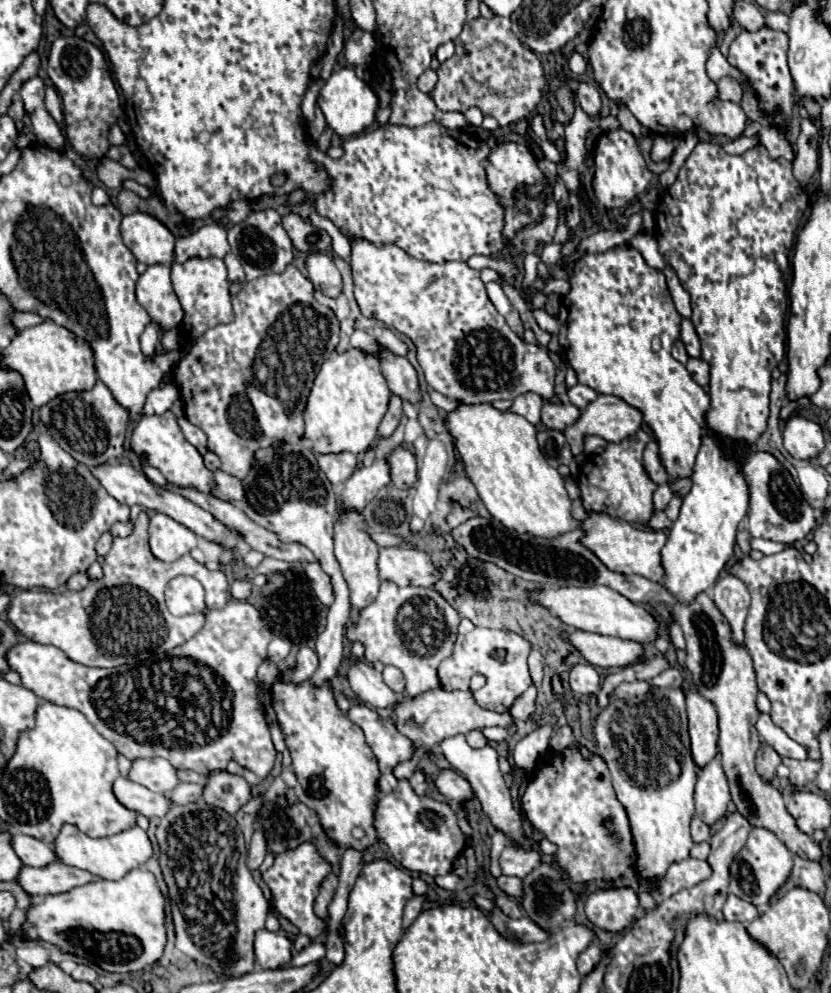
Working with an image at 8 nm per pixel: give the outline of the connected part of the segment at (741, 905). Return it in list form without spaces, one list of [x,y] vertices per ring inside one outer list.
[[[731,894],[727,898],[725,906],[723,906],[723,916],[725,916],[725,920],[751,922],[751,920],[757,920],[761,916],[761,912],[753,904],[749,904],[749,902],[745,902],[745,900]]]

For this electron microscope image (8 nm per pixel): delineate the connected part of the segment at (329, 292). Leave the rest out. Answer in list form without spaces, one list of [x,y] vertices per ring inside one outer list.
[[[321,252],[307,254],[305,268],[315,290],[331,298],[337,298],[341,294],[341,274],[327,254],[321,254]]]

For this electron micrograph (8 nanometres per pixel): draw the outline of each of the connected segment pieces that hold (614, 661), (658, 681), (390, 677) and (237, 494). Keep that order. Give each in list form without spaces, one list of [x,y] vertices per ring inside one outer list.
[[[575,630],[567,634],[567,642],[593,666],[613,668],[613,666],[627,666],[633,664],[641,654],[643,648],[639,642],[621,640],[613,636],[601,636],[591,632]]]
[[[669,668],[669,670],[665,670],[663,674],[659,674],[657,678],[653,678],[651,682],[655,684],[655,686],[681,686],[683,684],[683,674],[677,670],[677,668]]]
[[[385,666],[385,670],[383,670],[383,680],[385,680],[385,684],[387,684],[399,698],[403,698],[405,680],[403,680],[403,672],[399,672],[399,668],[395,668],[395,666]]]
[[[215,470],[211,494],[215,498],[225,500],[225,502],[239,502],[239,500],[243,500],[243,486],[235,476],[229,476],[221,470]]]

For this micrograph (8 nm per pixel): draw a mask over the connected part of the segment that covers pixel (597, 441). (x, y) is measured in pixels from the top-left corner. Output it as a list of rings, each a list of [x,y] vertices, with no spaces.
[[[589,436],[589,438],[585,438],[585,454],[587,454],[587,456],[603,452],[605,446],[607,446],[607,442],[605,442],[603,438],[599,438],[599,436]]]

